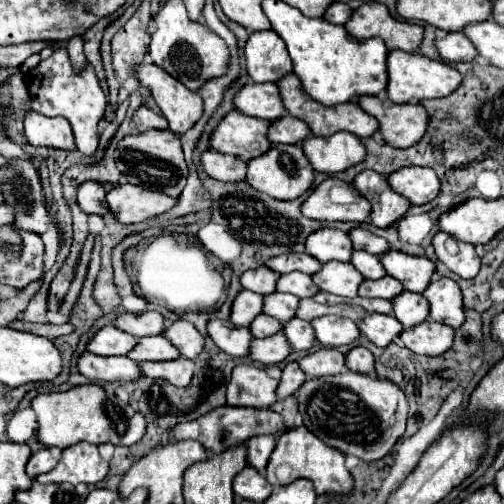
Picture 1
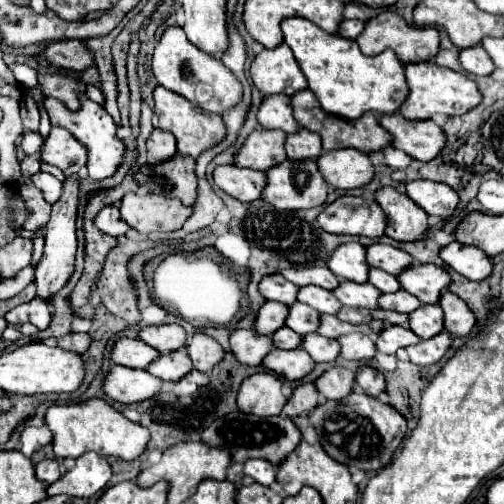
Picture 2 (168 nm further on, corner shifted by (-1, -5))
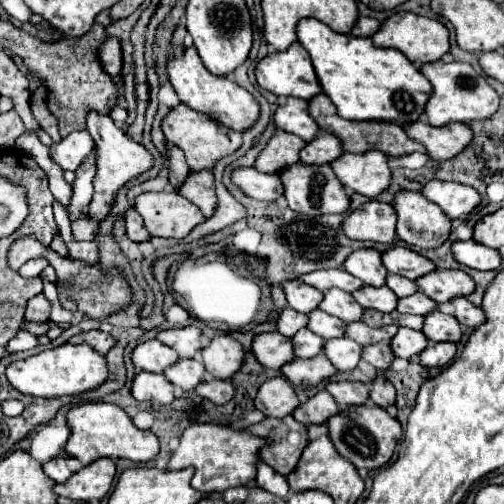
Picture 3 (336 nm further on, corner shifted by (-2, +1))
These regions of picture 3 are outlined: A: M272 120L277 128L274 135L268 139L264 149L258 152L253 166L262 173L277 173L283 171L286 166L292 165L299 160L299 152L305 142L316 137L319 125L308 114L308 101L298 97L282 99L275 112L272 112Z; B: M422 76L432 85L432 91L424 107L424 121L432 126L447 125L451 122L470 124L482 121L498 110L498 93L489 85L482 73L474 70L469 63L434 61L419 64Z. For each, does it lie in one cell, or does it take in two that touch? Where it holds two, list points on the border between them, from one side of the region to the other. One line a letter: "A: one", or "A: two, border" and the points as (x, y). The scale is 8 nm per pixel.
A: two, border (277, 129), (281, 128), (296, 134), (305, 141)
B: one

